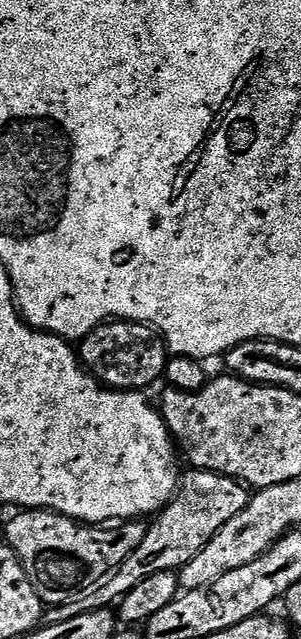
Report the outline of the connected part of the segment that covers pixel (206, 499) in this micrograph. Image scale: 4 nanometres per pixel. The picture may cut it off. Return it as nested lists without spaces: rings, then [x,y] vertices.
[[[190,469],[181,476],[178,490],[174,498],[158,512],[150,531],[154,540],[146,535],[135,546],[119,569],[120,578],[126,579],[126,587],[140,585],[148,577],[161,571],[177,572],[188,565],[196,553],[232,521],[250,503],[251,492],[236,479],[229,479],[227,475],[217,475],[211,471]]]

